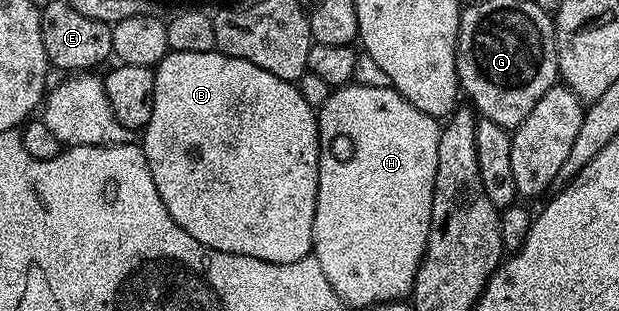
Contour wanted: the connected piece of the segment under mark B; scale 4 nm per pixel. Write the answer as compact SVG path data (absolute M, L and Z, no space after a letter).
M216 48L208 52L170 50L153 67L153 71L152 120L148 120L146 129L141 131L140 145L148 160L148 172L152 172L156 192L160 192L164 208L168 208L168 216L172 216L172 220L176 220L176 224L180 224L180 228L184 228L188 236L193 236L200 240L200 244L216 248L220 252L252 256L256 260L272 264L292 264L307 257L314 244L312 220L316 216L318 191L318 116L315 107L310 106L304 96L300 96L297 85L280 80L280 76L272 76L272 72L264 72L264 68L256 68L256 64L248 64L248 60L222 54Z

